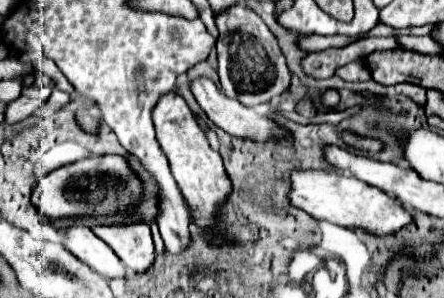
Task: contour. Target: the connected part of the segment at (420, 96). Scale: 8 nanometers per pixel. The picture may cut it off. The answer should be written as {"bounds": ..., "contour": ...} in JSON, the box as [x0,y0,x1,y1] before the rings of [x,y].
{"bounds":[395,83,425,105],"contour":[[[399,83],[395,85],[395,91],[401,95],[407,95],[409,99],[413,99],[417,105],[425,103],[425,89],[421,85],[407,85],[407,83]]]}

